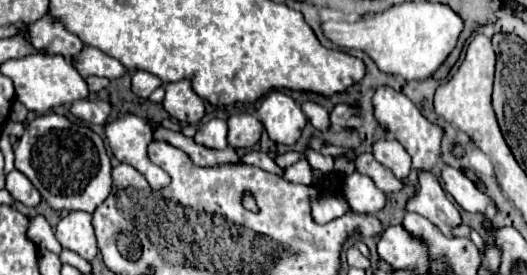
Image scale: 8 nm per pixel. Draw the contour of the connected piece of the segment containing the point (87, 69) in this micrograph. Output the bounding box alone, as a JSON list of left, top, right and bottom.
[76,46,128,80]

